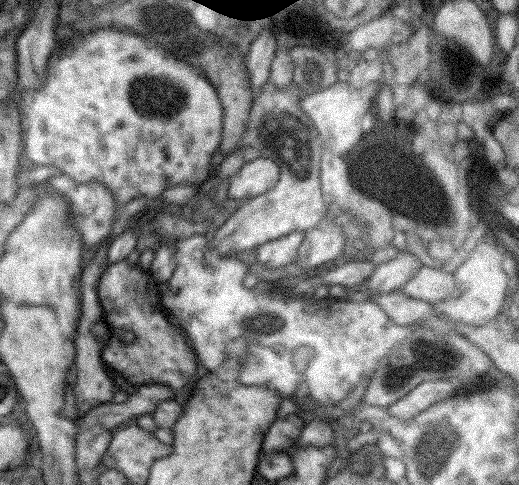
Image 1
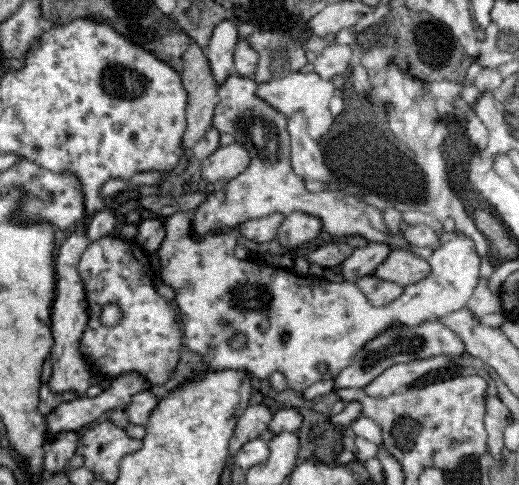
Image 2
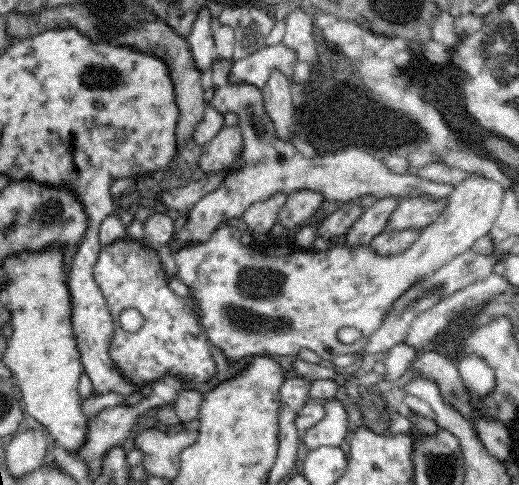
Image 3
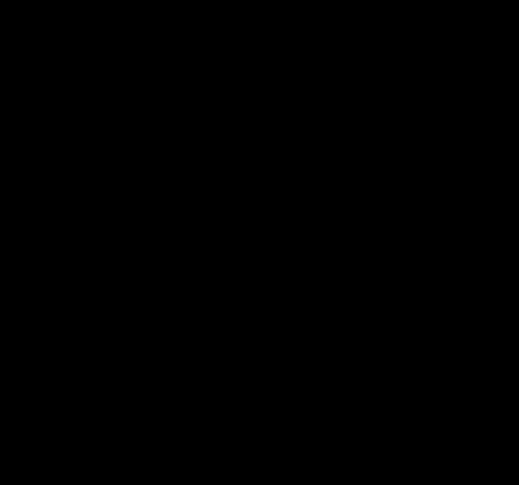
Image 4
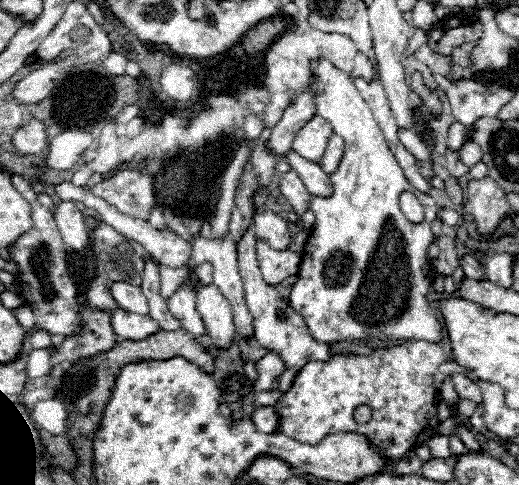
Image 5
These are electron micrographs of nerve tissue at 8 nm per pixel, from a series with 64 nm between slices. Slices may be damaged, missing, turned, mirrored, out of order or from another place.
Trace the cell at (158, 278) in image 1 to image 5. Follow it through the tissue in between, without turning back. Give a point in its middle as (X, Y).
(270, 368)

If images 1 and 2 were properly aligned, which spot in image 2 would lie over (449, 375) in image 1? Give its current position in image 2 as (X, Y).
(421, 358)

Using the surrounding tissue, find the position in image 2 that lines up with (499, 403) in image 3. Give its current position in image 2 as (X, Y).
(443, 447)

